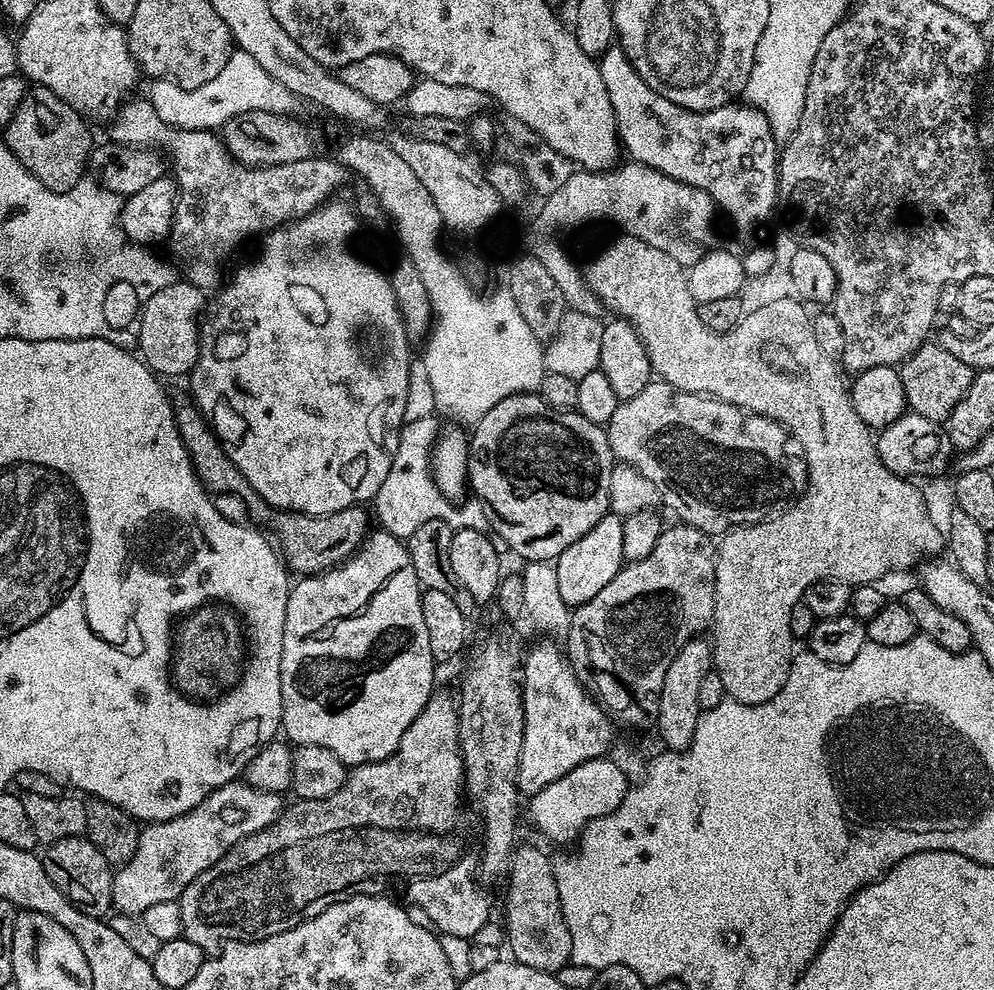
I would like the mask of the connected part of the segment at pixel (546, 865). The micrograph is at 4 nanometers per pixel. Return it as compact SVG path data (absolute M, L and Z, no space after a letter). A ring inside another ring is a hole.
M524 844L515 849L506 873L508 879L508 893L504 896L504 924L503 931L508 931L508 948L511 959L518 964L525 964L534 970L556 973L562 966L566 966L572 959L572 943L570 930L564 921L562 906L558 898L556 875L552 870L554 860L548 857L540 848L532 844Z

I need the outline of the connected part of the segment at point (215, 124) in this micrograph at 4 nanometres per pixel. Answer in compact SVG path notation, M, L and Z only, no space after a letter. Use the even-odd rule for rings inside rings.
M236 50L232 57L226 62L222 74L206 86L197 88L183 88L178 86L170 78L156 78L151 81L152 93L150 99L156 108L158 118L170 126L191 126L205 130L223 129L224 123L230 118L240 116L250 110L266 110L267 112L278 112L281 114L295 113L297 97L293 96L282 82L270 78L250 54Z

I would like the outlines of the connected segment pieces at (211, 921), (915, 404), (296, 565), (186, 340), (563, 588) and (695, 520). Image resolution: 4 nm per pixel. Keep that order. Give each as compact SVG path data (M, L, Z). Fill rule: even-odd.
M440 690L433 691L432 696L426 702L426 706L422 710L422 714L418 714L418 718L414 718L414 722L410 722L410 726L406 730L406 734L402 734L402 742L398 742L398 746L394 750L394 754L390 754L386 759L379 760L378 762L370 762L369 764L357 764L347 773L345 778L344 785L337 790L336 793L330 794L329 797L326 797L324 800L302 800L297 799L294 804L290 805L288 808L285 807L281 811L280 816L276 819L275 823L272 824L270 828L263 828L261 832L256 832L253 836L246 836L244 839L237 842L237 844L231 848L228 852L224 854L221 860L217 864L213 864L212 867L208 868L202 874L198 874L198 878L194 878L194 882L190 882L190 886L186 886L186 890L180 895L179 906L182 910L182 926L184 927L183 935L190 942L194 942L194 946L204 949L205 953L212 954L221 947L222 942L231 942L233 940L265 940L267 936L273 936L274 934L282 934L286 930L290 930L294 926L298 926L303 920L309 920L314 918L318 914L322 914L322 910L326 910L331 904L337 904L340 900L347 900L350 896L386 896L397 902L403 902L405 905L412 905L418 907L426 914L427 923L431 925L437 933L446 934L446 935L457 935L458 938L468 940L469 938L475 938L480 930L482 930L484 924L489 923L490 916L488 916L488 911L491 910L492 904L488 901L488 896L483 892L482 889L476 885L476 880L472 877L472 868L474 872L474 864L468 860L460 860L455 864L452 859L455 858L456 852L452 848L448 848L448 844L452 844L456 840L456 836L452 831L456 828L456 819L460 816L460 796L465 795L464 791L464 759L460 756L460 714L458 711L457 701L454 699L453 693L452 696L448 692L440 692ZM440 856L445 856L448 861L445 862L444 868L440 868Z
M925 342L917 352L908 355L908 359L899 365L902 386L906 390L908 408L922 418L930 418L937 422L947 421L954 406L962 402L966 390L970 386L974 370L966 366L966 362L954 358L954 354L944 350L938 342Z
M177 403L174 413L178 434L186 446L188 457L192 460L192 469L196 472L196 476L209 493L233 492L234 495L244 499L244 504L252 511L254 519L268 520L269 526L272 527L271 535L274 537L275 547L289 573L305 577L326 572L329 568L335 568L343 564L345 560L349 560L360 549L360 545L364 543L370 532L368 516L364 513L363 507L347 508L329 516L303 516L300 512L274 510L272 505L265 502L249 486L244 475L238 470L238 466L230 462L230 458L224 452L224 445L216 437L204 413L196 407L195 403L187 403Z
M168 282L152 297L143 301L138 329L140 328L139 355L157 377L187 377L202 354L200 324L196 319L204 308L205 293L187 282Z
M615 514L603 516L594 526L594 530L586 530L574 546L570 546L561 556L556 557L554 567L557 572L558 589L562 601L569 606L585 604L614 578L624 567L626 561L622 554L622 519Z
M659 378L653 379L651 384L646 385L642 390L638 390L638 394L634 394L634 398L619 401L613 416L608 420L606 431L608 445L613 457L619 463L628 464L634 470L641 472L646 478L650 478L650 482L654 482L654 486L658 486L663 507L668 507L676 515L676 518L709 534L723 534L729 528L738 528L741 524L756 524L760 520L767 520L777 509L787 505L797 491L796 472L792 469L791 458L788 457L790 436L778 422L760 416L757 412L746 412L744 409L728 404L724 400L714 400L711 396L701 396L699 392L683 392L664 383Z

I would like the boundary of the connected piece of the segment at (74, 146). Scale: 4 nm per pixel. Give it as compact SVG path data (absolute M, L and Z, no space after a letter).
M29 87L22 98L22 106L14 110L14 118L2 130L8 148L51 192L68 192L78 181L85 179L88 157L92 154L94 139L89 121L75 112L62 98L48 88Z

